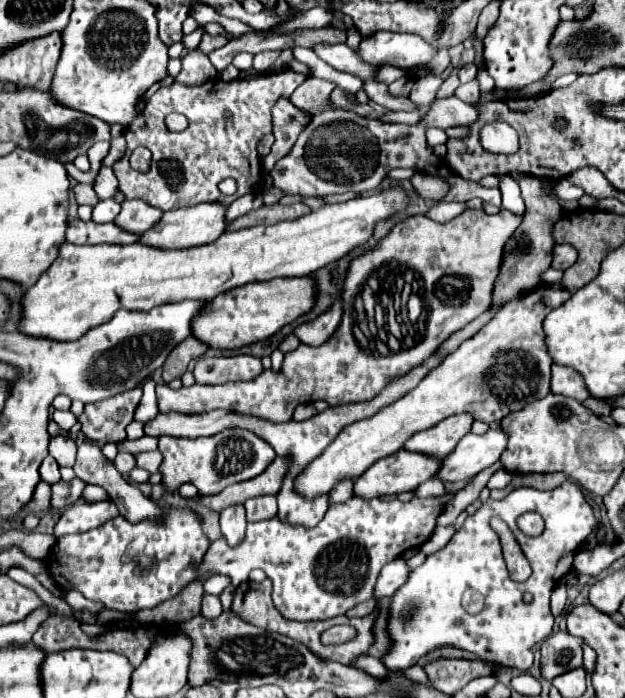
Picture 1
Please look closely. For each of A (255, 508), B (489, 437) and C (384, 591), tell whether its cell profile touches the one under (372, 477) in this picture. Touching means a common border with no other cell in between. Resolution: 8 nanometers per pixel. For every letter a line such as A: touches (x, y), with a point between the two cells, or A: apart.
A: apart
B: touches (439, 469)
C: apart

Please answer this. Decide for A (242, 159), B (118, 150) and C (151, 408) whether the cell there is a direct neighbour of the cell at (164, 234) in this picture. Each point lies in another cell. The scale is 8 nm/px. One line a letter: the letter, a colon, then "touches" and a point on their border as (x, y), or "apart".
A: touches (196, 204)
B: apart
C: apart

